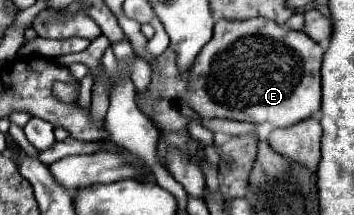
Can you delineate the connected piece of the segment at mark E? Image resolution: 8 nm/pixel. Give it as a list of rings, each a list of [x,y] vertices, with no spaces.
[[[255,17],[245,21],[217,21],[213,27],[211,41],[203,47],[199,53],[193,69],[187,75],[179,75],[175,67],[175,55],[173,51],[165,51],[159,55],[159,71],[153,73],[153,83],[147,91],[147,99],[141,105],[141,109],[147,113],[151,99],[163,97],[163,99],[183,99],[197,111],[201,117],[213,119],[233,119],[233,121],[249,121],[249,123],[271,123],[273,127],[291,127],[299,121],[305,121],[313,117],[321,109],[321,57],[325,49],[309,39],[303,31],[293,31],[283,25],[277,25],[271,19]]]

